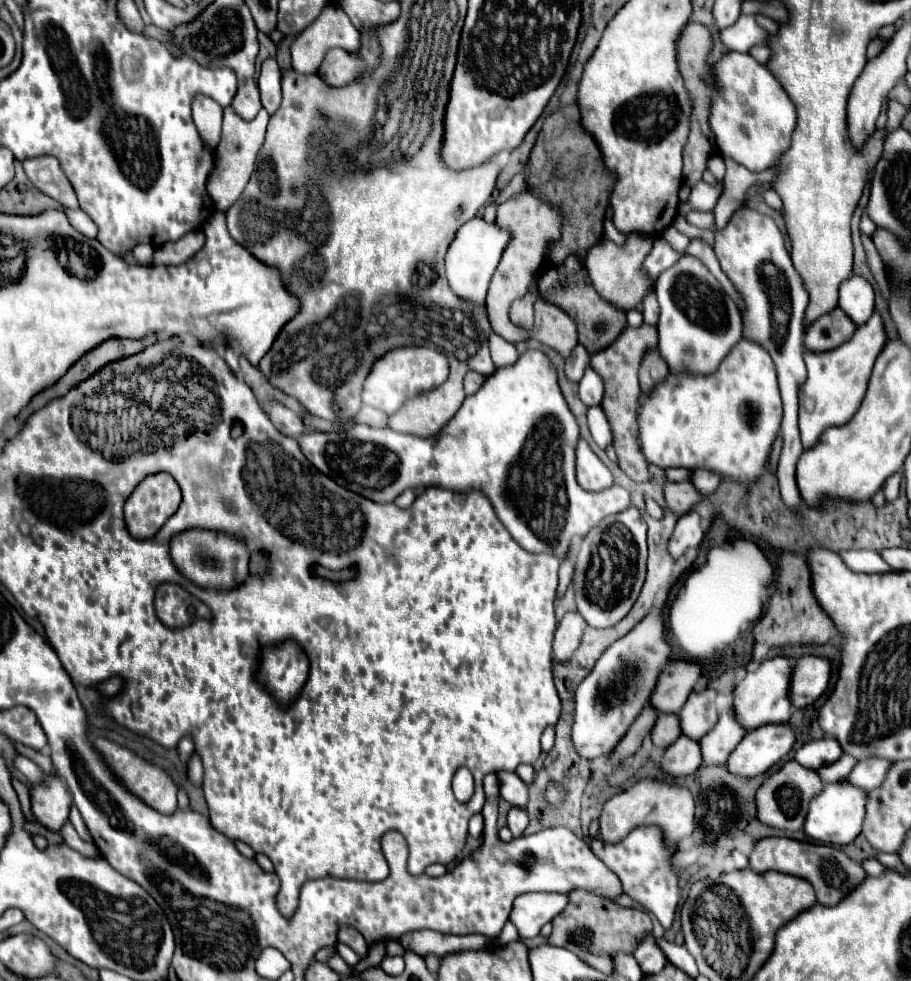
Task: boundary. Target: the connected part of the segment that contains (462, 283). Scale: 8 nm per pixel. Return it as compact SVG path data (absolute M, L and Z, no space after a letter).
M477 216L459 228L445 256L445 272L447 272L449 288L463 302L471 304L473 308L479 308L485 304L485 294L487 294L491 276L497 268L503 248L507 246L507 240L509 240L509 234L505 230L497 228L495 224L487 224L483 218L477 218Z

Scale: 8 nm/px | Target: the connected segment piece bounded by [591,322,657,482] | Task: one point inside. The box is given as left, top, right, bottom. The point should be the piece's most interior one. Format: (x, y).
(617, 364)

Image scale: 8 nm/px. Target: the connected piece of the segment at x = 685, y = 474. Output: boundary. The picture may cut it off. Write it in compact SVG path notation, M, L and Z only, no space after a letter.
M669 468L669 470L665 470L665 476L671 482L685 482L685 480L689 480L691 470L685 470L685 468Z

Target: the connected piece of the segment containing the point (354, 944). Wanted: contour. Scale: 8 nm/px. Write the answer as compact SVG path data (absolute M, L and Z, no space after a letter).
M341 926L337 938L339 938L339 942L343 942L343 944L347 944L351 950L355 950L355 954L359 954L361 958L367 958L367 954L369 954L369 946L367 946L365 938L363 938L355 928Z

